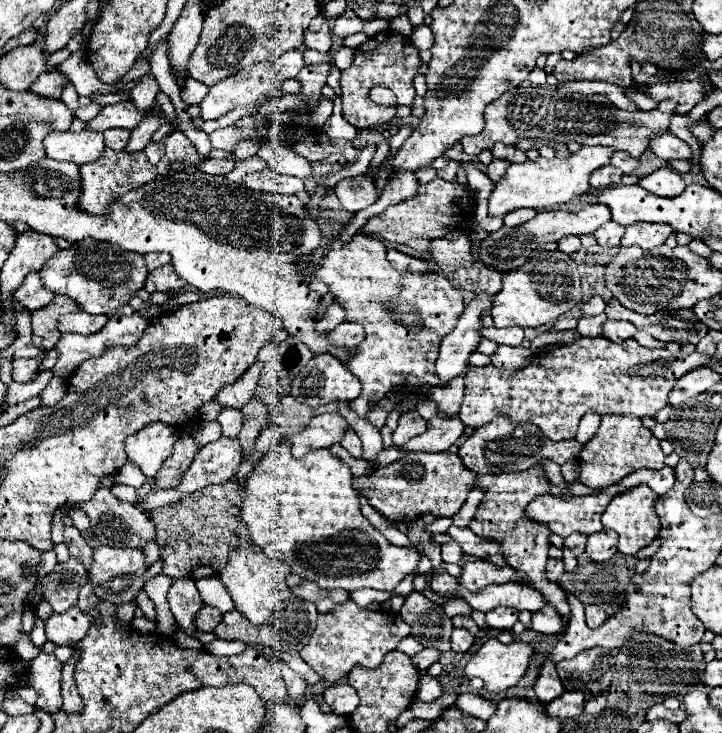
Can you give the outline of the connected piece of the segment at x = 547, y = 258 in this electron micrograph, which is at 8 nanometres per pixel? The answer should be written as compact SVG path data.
M559 250L539 252L537 258L527 260L519 270L503 274L503 290L495 294L491 316L495 328L541 328L553 324L559 316L573 310L579 302L583 302L583 298L577 264Z

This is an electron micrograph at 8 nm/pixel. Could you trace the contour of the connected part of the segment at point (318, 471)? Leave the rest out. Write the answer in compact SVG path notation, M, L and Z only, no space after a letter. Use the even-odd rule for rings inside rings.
M279 438L263 454L255 470L243 482L245 498L241 504L241 520L245 522L251 540L271 558L289 564L291 572L301 578L317 582L321 588L343 588L355 592L359 588L391 592L405 576L413 574L419 566L419 552L413 546L393 546L369 524L359 508L359 494L351 488L351 470L329 450L311 450L303 458L293 458L289 440Z

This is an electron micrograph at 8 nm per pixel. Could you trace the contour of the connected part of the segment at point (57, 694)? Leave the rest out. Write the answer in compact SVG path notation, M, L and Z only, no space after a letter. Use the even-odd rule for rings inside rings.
M41 652L31 662L29 684L39 694L39 700L35 706L51 716L61 708L61 702L63 702L61 700L61 668L63 664L55 658L55 654Z

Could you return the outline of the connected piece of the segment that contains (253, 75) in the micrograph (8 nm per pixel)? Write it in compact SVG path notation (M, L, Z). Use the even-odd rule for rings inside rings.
M289 50L289 52L283 52L281 56L271 56L271 58L259 62L255 66L239 70L235 76L221 80L219 84L209 88L209 94L201 102L201 118L203 120L217 120L223 114L231 112L235 106L245 106L245 104L253 104L253 102L259 102L263 98L269 98L277 92L277 88L285 80L295 78L301 68L303 68L303 54L299 50Z

